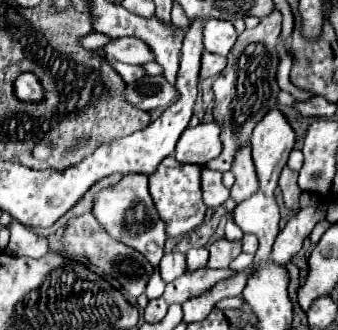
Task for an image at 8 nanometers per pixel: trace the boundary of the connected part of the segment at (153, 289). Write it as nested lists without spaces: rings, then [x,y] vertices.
[[[127,173],[127,175],[123,175],[123,179],[119,183],[97,191],[93,197],[93,217],[115,241],[125,243],[125,245],[137,249],[139,253],[143,253],[147,259],[151,259],[151,263],[155,265],[155,275],[149,279],[145,295],[149,299],[161,297],[165,283],[157,271],[159,271],[159,261],[165,255],[163,245],[167,239],[165,239],[165,223],[161,223],[161,219],[157,219],[157,211],[153,207],[151,195],[147,191],[147,177],[143,173]]]

